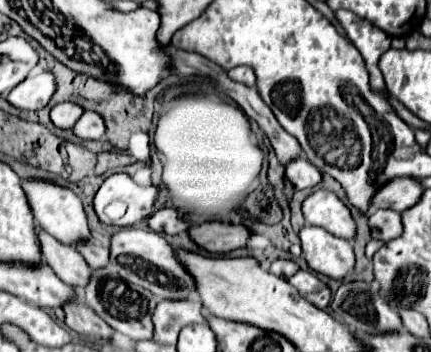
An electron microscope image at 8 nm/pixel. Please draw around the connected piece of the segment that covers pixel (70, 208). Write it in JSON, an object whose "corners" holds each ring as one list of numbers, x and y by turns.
{"corners":[[27,179,23,181,23,189,27,193,31,211,35,215,35,221,41,229,45,229,49,235,57,237,57,241,75,247,79,243,85,243,91,239,91,231,87,225,87,215,83,209,81,199,69,189,69,187,59,187,47,181,37,181,37,179]]}

